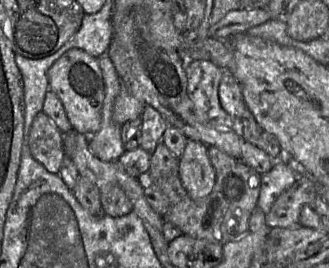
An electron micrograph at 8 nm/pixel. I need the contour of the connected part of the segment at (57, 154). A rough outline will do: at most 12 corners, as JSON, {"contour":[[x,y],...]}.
{"contour":[[39,112],[29,132],[32,157],[57,174],[65,158],[61,131]]}

